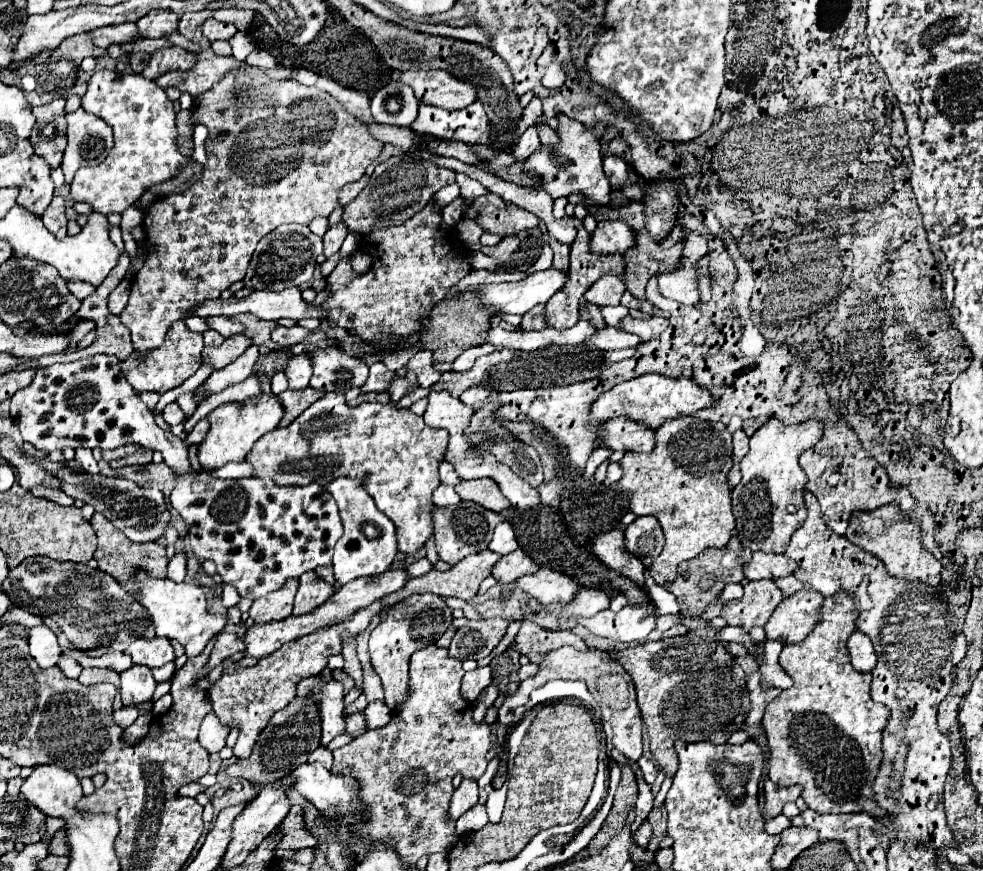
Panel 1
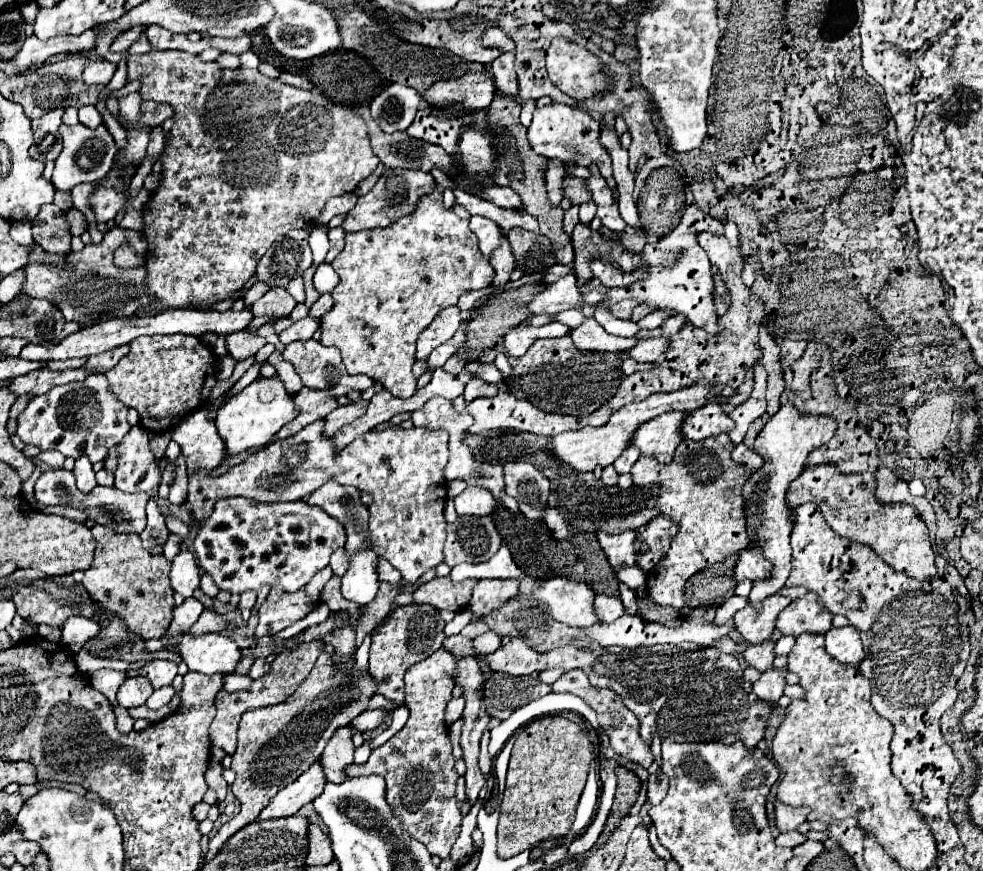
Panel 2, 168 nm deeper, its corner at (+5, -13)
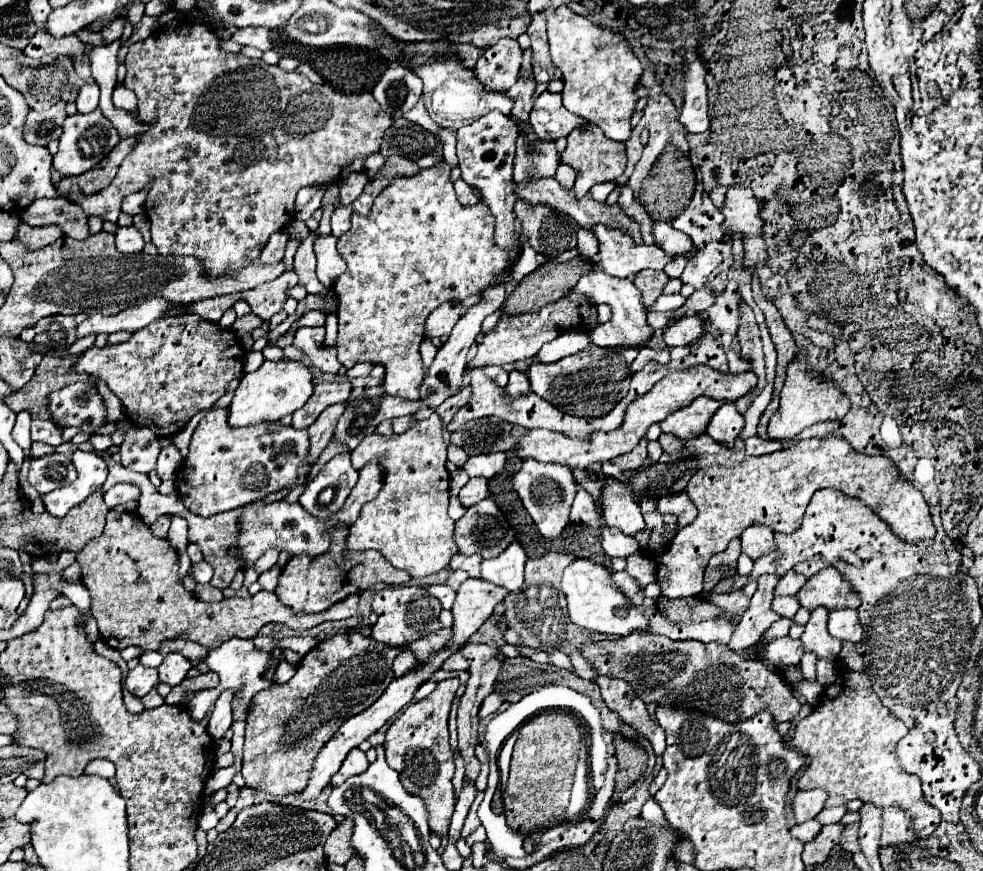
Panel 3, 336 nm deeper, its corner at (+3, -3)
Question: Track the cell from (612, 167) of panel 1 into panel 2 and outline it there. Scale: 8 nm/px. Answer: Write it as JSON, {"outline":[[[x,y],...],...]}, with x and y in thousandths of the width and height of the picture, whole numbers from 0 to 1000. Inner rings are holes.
{"outline":[[[563,118],[563,121],[546,123],[542,127],[542,139],[540,139],[540,146],[536,150],[538,150],[538,164],[540,164],[544,176],[554,178],[556,183],[567,180],[575,187],[583,180],[589,180],[591,189],[595,189],[595,192],[605,187],[609,192],[611,201],[617,206],[624,201],[624,194],[622,194],[622,183],[620,183],[617,173],[611,169],[611,164],[607,160],[609,146],[611,146],[611,141],[605,139],[597,127],[593,127],[589,123]]]}

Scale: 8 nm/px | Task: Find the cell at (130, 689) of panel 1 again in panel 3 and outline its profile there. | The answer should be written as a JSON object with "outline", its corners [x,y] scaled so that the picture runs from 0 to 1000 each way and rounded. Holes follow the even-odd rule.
{"outline":[[[145,763],[135,766],[127,777],[127,791],[137,800],[148,800],[160,784],[162,784],[160,768],[145,766]]]}

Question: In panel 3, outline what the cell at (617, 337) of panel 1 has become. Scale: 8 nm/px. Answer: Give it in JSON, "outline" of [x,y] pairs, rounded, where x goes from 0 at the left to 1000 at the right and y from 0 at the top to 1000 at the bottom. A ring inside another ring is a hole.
{"outline":[[[711,362],[693,364],[683,375],[674,378],[674,392],[679,398],[703,396],[713,387],[713,382],[715,382],[715,369]]]}

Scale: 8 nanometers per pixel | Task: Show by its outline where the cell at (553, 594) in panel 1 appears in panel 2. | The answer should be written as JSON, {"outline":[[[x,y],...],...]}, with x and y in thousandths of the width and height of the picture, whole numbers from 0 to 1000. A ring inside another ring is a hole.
{"outline":[[[573,662],[558,665],[544,676],[544,690],[550,692],[550,697],[556,699],[565,713],[579,720],[593,722],[611,715],[605,706],[603,688],[605,681],[597,669]]]}

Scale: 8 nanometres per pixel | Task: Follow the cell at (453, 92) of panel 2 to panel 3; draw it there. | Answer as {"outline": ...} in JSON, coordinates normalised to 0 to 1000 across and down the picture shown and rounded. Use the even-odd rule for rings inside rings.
{"outline":[[[510,45],[487,65],[481,84],[493,104],[516,104],[528,84],[530,54],[522,45]]]}

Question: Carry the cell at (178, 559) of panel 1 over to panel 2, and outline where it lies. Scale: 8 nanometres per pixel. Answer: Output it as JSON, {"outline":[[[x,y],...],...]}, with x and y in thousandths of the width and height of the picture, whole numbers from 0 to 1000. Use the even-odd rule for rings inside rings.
{"outline":[[[184,633],[174,646],[174,672],[186,685],[194,685],[202,674],[202,651],[194,633]]]}

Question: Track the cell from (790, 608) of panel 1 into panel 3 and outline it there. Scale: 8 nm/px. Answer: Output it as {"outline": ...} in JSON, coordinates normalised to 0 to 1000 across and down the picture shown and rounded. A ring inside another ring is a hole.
{"outline":[[[841,651],[831,660],[823,662],[809,685],[813,688],[815,697],[823,701],[831,697],[841,697],[843,701],[856,697],[864,697],[864,699],[874,697],[872,683],[868,683],[868,676],[864,674],[864,669],[860,669],[860,662],[854,660],[851,653],[847,651]]]}

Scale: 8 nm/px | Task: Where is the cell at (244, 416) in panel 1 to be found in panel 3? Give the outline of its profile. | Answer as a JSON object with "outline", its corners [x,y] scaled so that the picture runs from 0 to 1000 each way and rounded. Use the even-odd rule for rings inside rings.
{"outline":[[[270,414],[261,426],[249,428],[233,465],[233,490],[253,490],[268,483],[284,483],[306,470],[318,451],[318,431],[302,414]]]}

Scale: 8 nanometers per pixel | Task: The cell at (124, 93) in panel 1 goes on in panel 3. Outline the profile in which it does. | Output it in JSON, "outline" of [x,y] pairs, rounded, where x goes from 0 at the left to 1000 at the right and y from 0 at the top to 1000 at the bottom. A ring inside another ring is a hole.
{"outline":[[[89,95],[80,102],[80,111],[78,111],[78,127],[80,130],[93,130],[99,123],[99,114],[101,114],[101,100],[99,95]]]}

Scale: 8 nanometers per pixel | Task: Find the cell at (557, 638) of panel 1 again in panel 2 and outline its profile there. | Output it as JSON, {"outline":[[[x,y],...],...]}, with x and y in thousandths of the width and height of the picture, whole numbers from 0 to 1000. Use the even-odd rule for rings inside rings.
{"outline":[[[532,731],[520,734],[516,741],[506,745],[499,752],[493,752],[491,759],[499,770],[510,770],[518,775],[540,775],[563,766],[573,766],[575,770],[591,768],[603,789],[617,789],[626,793],[634,807],[646,819],[646,823],[652,828],[652,846],[662,853],[662,846],[668,842],[672,848],[683,846],[685,851],[731,851],[738,855],[744,855],[748,851],[756,851],[762,860],[770,858],[770,853],[778,846],[782,823],[786,821],[786,809],[780,809],[780,805],[772,805],[768,800],[764,784],[756,780],[756,768],[746,752],[738,752],[727,743],[709,743],[695,750],[677,750],[670,743],[662,745],[634,745],[634,743],[611,743],[605,747],[591,747],[583,741],[575,741],[569,745],[563,745],[558,750],[544,750]]]}

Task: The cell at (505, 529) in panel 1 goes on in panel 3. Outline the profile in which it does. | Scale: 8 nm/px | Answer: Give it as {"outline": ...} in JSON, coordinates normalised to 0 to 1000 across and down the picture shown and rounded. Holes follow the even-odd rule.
{"outline":[[[520,623],[512,635],[499,642],[491,642],[489,662],[514,674],[516,679],[526,679],[532,672],[532,651],[536,637],[528,623]]]}

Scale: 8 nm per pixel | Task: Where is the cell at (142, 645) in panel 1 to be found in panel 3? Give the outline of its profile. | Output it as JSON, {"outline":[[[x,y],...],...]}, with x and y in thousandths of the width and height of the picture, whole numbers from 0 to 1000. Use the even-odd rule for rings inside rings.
{"outline":[[[172,750],[160,768],[162,768],[162,782],[178,789],[188,780],[188,773],[194,768],[194,761],[184,750]]]}

